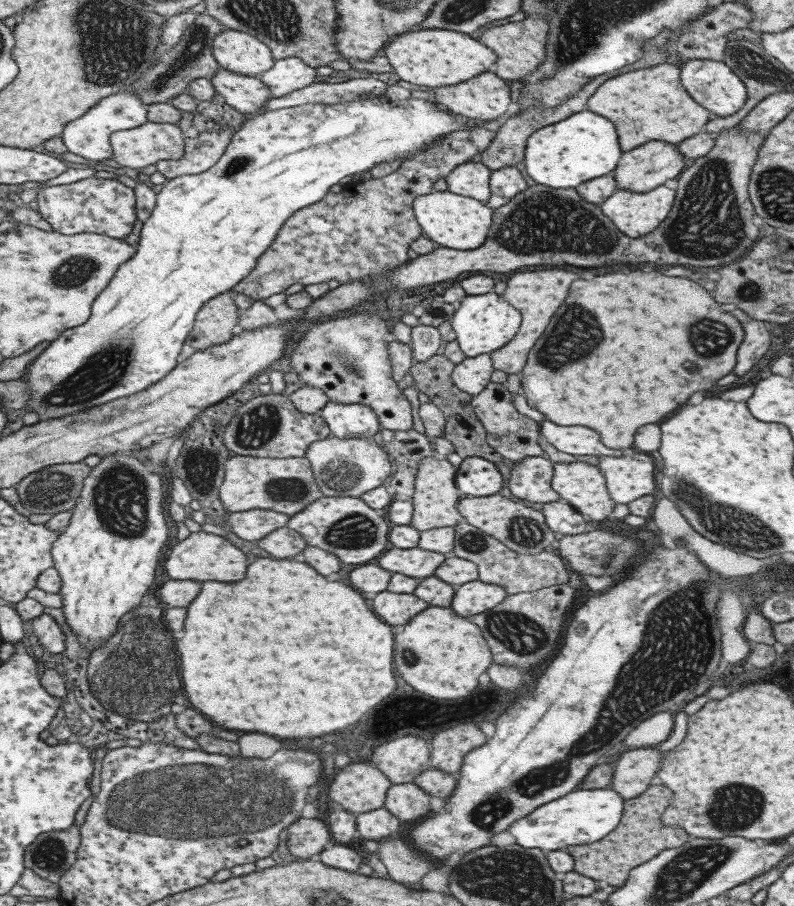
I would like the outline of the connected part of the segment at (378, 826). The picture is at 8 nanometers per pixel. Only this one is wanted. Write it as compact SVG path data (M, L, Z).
M375 808L356 815L355 828L359 832L359 838L377 841L395 835L399 828L399 820L385 808Z

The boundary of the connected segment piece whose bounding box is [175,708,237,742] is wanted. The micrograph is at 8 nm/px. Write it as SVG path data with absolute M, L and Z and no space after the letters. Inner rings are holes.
M191 708L183 710L175 715L175 726L177 730L181 730L187 738L191 738L195 741L195 738L199 734L207 734L207 736L215 736L215 738L221 738L221 740L227 740L229 742L235 742L237 740L237 734L235 732L227 732L227 730L221 730L217 726L213 726L211 722L205 722L203 716Z

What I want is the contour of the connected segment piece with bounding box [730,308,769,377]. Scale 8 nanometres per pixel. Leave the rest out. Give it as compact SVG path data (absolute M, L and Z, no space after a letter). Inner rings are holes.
M737 308L730 313L740 322L744 332L737 347L735 368L731 370L731 374L740 377L753 368L763 352L769 348L769 332L765 328L765 321L755 320Z

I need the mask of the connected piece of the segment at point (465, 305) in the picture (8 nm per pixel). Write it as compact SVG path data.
M489 292L489 294L465 295L460 300L459 308L453 310L449 322L461 352L471 358L489 354L507 344L519 330L519 318L517 309L513 308L503 296Z

